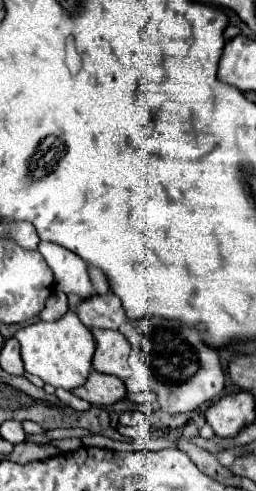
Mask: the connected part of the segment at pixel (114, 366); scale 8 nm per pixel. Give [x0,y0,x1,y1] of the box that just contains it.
[91,329,131,379]

